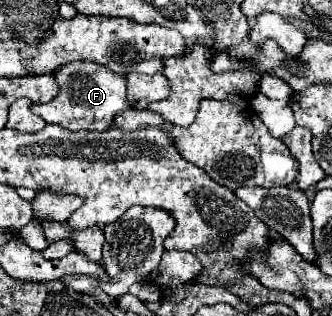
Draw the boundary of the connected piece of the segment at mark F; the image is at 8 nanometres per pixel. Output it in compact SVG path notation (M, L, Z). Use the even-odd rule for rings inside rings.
M69 62L55 72L55 78L61 86L59 94L47 104L33 104L31 112L41 116L47 124L57 124L67 130L109 130L113 126L113 118L123 114L129 104L125 98L125 76L115 74L105 66L97 66L93 62Z

